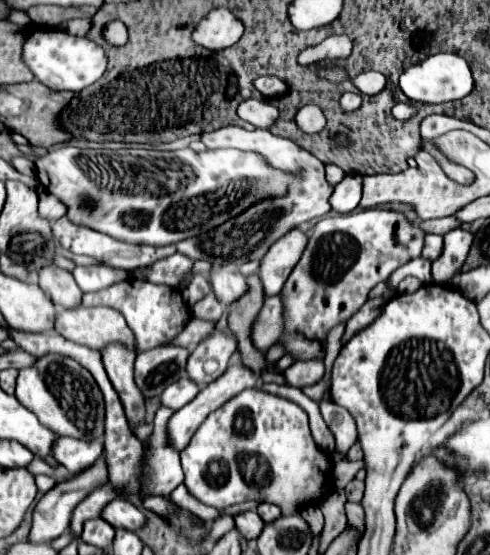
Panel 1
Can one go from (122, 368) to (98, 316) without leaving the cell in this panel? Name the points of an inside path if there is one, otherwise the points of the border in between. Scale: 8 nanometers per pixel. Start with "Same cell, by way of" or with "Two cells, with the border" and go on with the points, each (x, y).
Two cells, with the border (101, 352), (103, 348), (106, 348), (109, 344), (112, 343), (124, 344), (124, 347), (127, 347), (132, 351), (137, 352)

